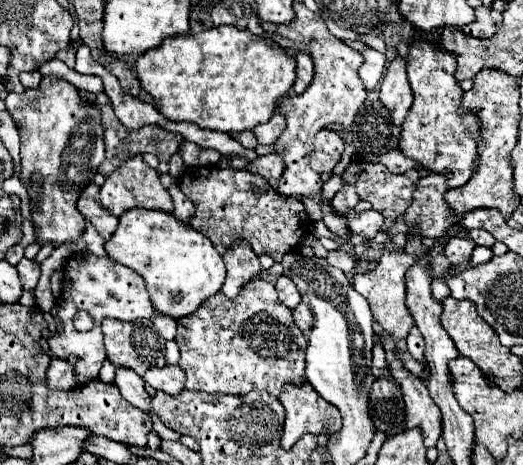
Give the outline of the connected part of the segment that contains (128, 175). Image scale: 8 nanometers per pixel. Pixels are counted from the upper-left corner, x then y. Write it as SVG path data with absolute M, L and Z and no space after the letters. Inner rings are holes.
M134 156L130 160L126 160L122 164L122 168L118 168L112 176L106 178L104 186L100 188L100 200L102 200L102 206L106 210L110 210L114 216L120 216L122 212L134 208L134 206L142 206L142 208L152 208L152 210L164 210L168 214L172 214L172 198L168 194L168 190L162 186L160 182L160 174L150 168L142 156Z

